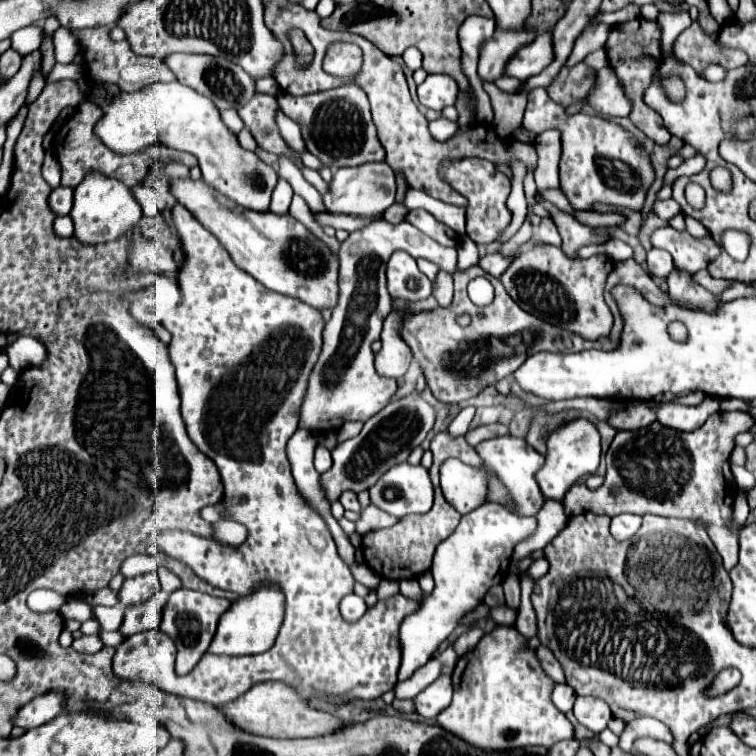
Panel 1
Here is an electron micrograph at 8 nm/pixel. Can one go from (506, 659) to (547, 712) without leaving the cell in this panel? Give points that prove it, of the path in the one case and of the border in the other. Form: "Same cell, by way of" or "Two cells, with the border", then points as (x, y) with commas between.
Same cell, by way of (502, 667), (542, 703)

